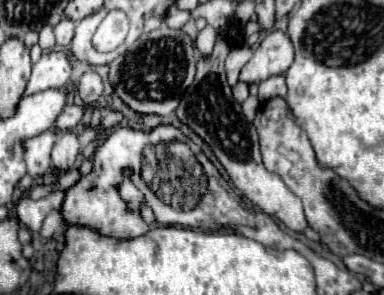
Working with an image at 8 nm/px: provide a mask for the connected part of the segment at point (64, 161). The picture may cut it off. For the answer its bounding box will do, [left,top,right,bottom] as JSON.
[51,132,79,172]

